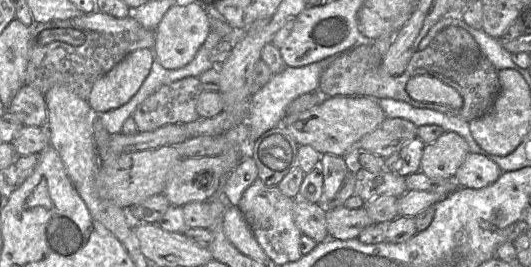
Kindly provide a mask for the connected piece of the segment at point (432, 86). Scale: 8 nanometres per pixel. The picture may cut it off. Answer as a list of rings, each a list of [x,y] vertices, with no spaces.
[[[432,76],[412,77],[406,84],[406,91],[416,101],[447,105],[453,109],[463,106],[463,99],[454,88]]]

